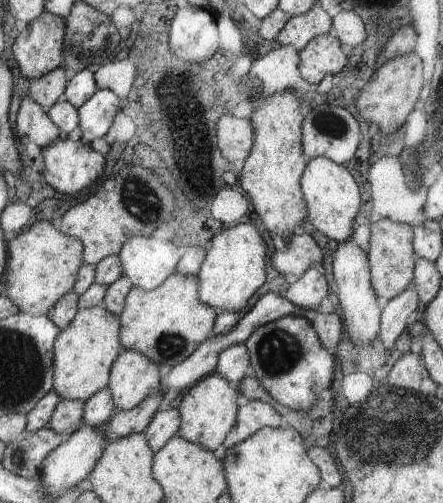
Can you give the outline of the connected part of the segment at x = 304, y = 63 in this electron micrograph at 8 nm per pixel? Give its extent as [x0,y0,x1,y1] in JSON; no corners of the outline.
[297,35,347,85]

